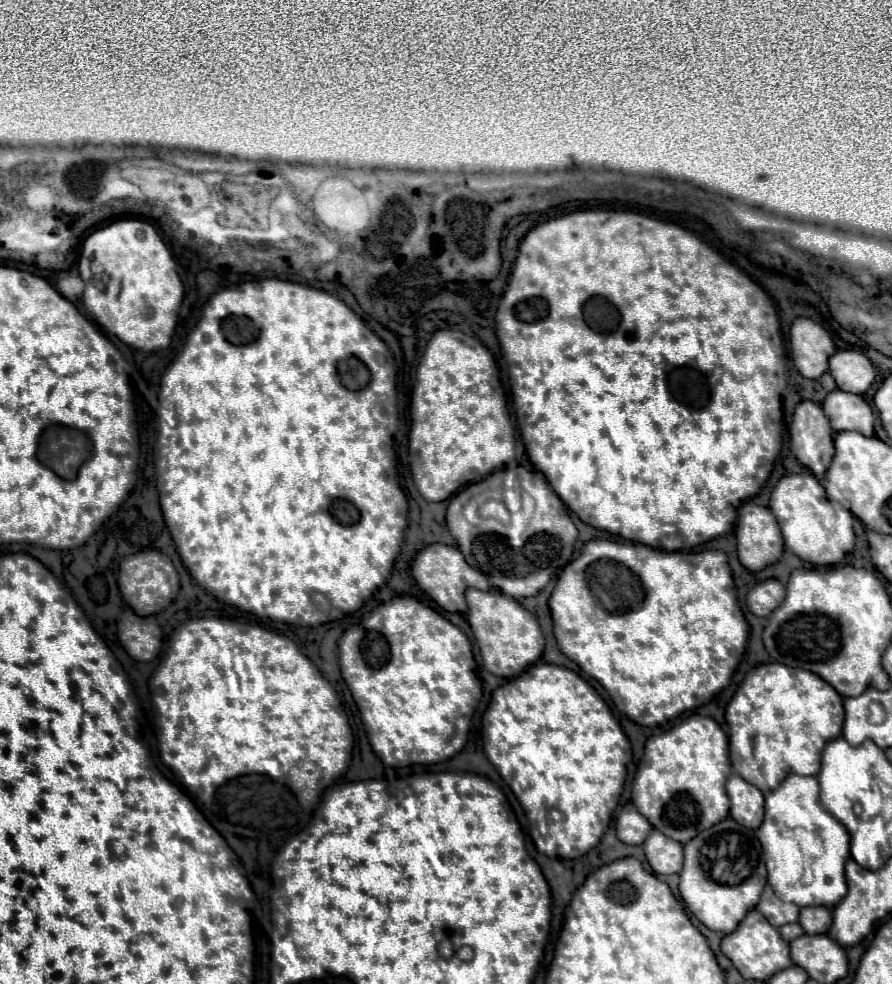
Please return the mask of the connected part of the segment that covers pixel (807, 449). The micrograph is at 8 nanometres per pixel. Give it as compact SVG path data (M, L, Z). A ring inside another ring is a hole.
M809 400L799 402L789 425L789 434L795 458L821 480L835 454L833 430L823 416L821 406Z

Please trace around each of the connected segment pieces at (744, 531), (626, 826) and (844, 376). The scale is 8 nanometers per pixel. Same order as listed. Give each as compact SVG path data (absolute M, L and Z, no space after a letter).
M743 504L739 508L737 520L737 554L739 562L751 570L759 572L775 564L783 554L783 538L779 524L771 510L757 504Z
M629 802L617 816L617 838L625 844L643 844L643 840L651 832L651 824L645 816L641 816L635 806Z
M841 350L831 356L829 372L837 382L837 388L851 394L865 394L873 380L875 368L867 356L857 350Z

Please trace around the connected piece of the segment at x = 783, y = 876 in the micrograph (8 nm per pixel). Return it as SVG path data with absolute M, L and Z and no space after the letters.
M789 774L779 788L767 794L765 820L757 836L763 844L769 872L767 880L781 900L799 906L833 908L847 894L845 862L849 858L851 836L847 828L819 804L819 784L815 776Z

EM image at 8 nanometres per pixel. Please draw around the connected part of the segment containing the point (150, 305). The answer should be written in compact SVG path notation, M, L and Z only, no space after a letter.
M117 220L95 230L83 244L79 272L85 282L83 304L99 326L143 352L171 344L183 284L167 246L149 222Z

